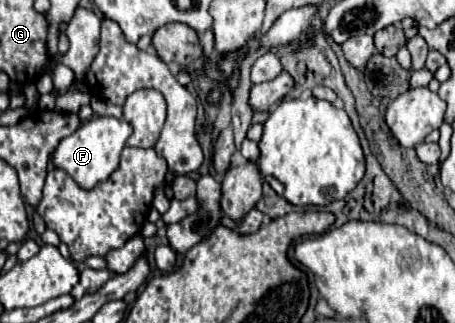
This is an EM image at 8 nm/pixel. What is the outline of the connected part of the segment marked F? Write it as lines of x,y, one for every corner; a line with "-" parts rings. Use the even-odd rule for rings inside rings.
95,116
83,122
71,136
63,138
51,154
51,160
57,168
65,170
83,190
91,190
99,182
107,180
115,172
115,168
119,168
119,156
131,132
133,128
125,120
117,120
111,116

